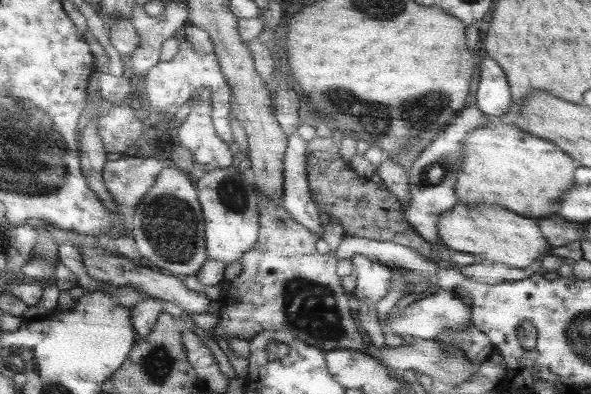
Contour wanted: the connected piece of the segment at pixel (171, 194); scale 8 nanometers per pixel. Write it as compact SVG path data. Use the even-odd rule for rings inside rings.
M165 165L155 187L133 211L133 239L141 257L153 261L161 271L177 275L197 275L209 261L207 255L207 221L199 205L199 187L183 171Z

